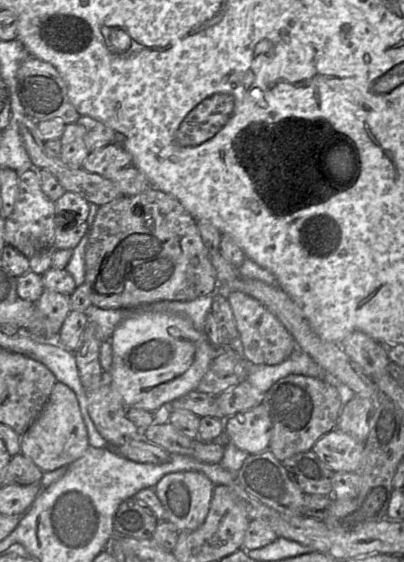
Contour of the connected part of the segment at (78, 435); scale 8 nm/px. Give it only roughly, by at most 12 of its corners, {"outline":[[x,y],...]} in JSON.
{"outline":[[57,381],[20,453],[43,472],[88,447],[77,397]]}

